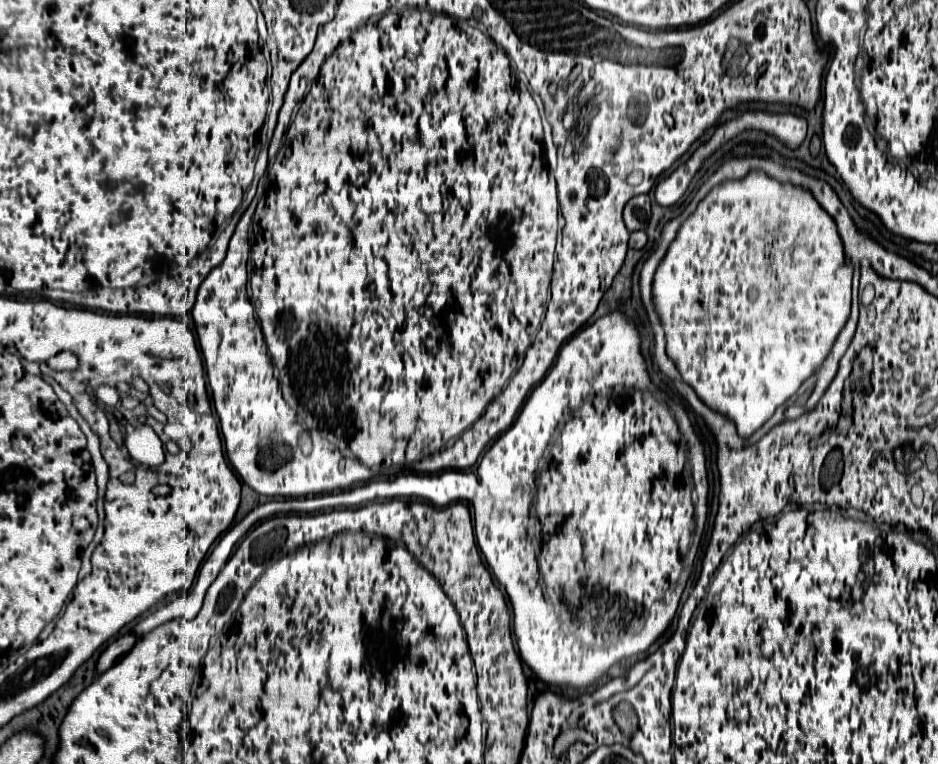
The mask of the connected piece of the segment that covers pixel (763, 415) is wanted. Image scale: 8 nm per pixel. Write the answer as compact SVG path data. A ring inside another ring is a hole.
M751 170L741 180L731 178L731 180L717 184L697 204L695 212L681 224L675 240L669 244L663 260L657 266L651 292L653 292L655 312L661 320L663 332L665 332L667 354L675 362L679 374L683 376L683 382L689 384L697 392L697 396L701 398L701 402L705 406L709 406L713 412L719 412L721 416L729 418L735 424L737 434L741 438L749 438L753 432L757 432L775 414L775 410L779 406L783 406L799 390L799 386L813 372L817 372L823 366L839 332L845 328L845 324L849 320L853 264L847 262L847 254L845 254L845 258L841 258L841 262L837 262L837 238L839 238L839 232L837 232L835 220L819 206L819 202L813 198L813 194L809 190L803 190L803 186L793 186L789 182L779 182L775 178L769 180L769 176L763 170ZM753 288L757 290L755 296L749 294L749 290L753 290Z

